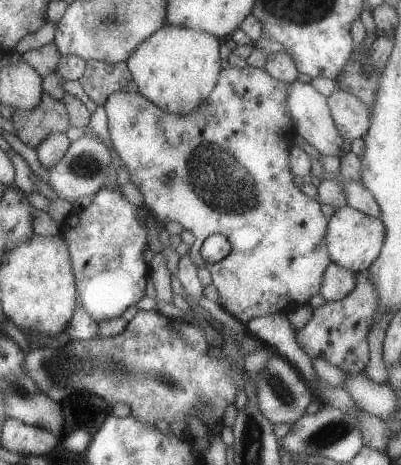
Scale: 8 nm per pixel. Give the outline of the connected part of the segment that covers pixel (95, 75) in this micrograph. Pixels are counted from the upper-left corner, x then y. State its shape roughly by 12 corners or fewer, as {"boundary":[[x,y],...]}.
{"boundary":[[90,59],[79,83],[104,106],[113,92],[138,91],[126,62]]}

